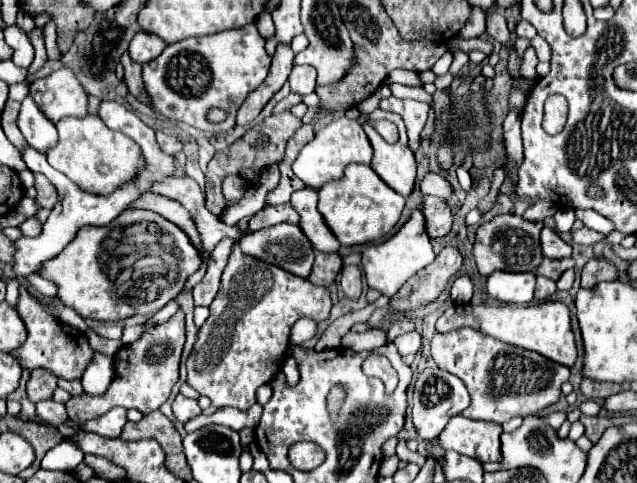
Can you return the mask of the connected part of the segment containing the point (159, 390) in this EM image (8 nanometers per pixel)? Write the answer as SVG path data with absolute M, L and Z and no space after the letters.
M177 312L163 324L149 326L137 342L121 348L115 354L115 358L113 358L115 378L113 378L107 394L103 398L79 396L79 398L69 400L65 404L69 418L73 414L73 418L79 424L85 424L87 420L105 414L113 406L123 406L127 410L135 408L143 414L157 410L161 404L167 402L173 384L179 380L179 360L181 360L183 344L185 344L185 314L183 312Z

